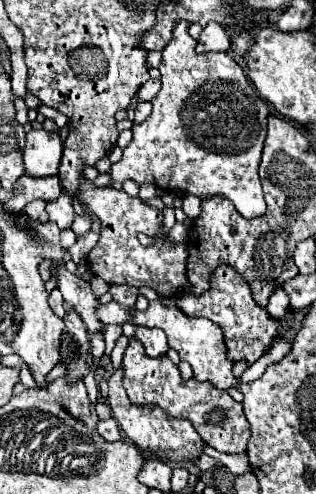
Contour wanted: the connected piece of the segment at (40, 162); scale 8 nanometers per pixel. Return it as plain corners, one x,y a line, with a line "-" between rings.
31,129
27,133
27,147
23,151
25,175
31,177
49,177
57,175
57,167
61,161
63,143
57,133
45,129

